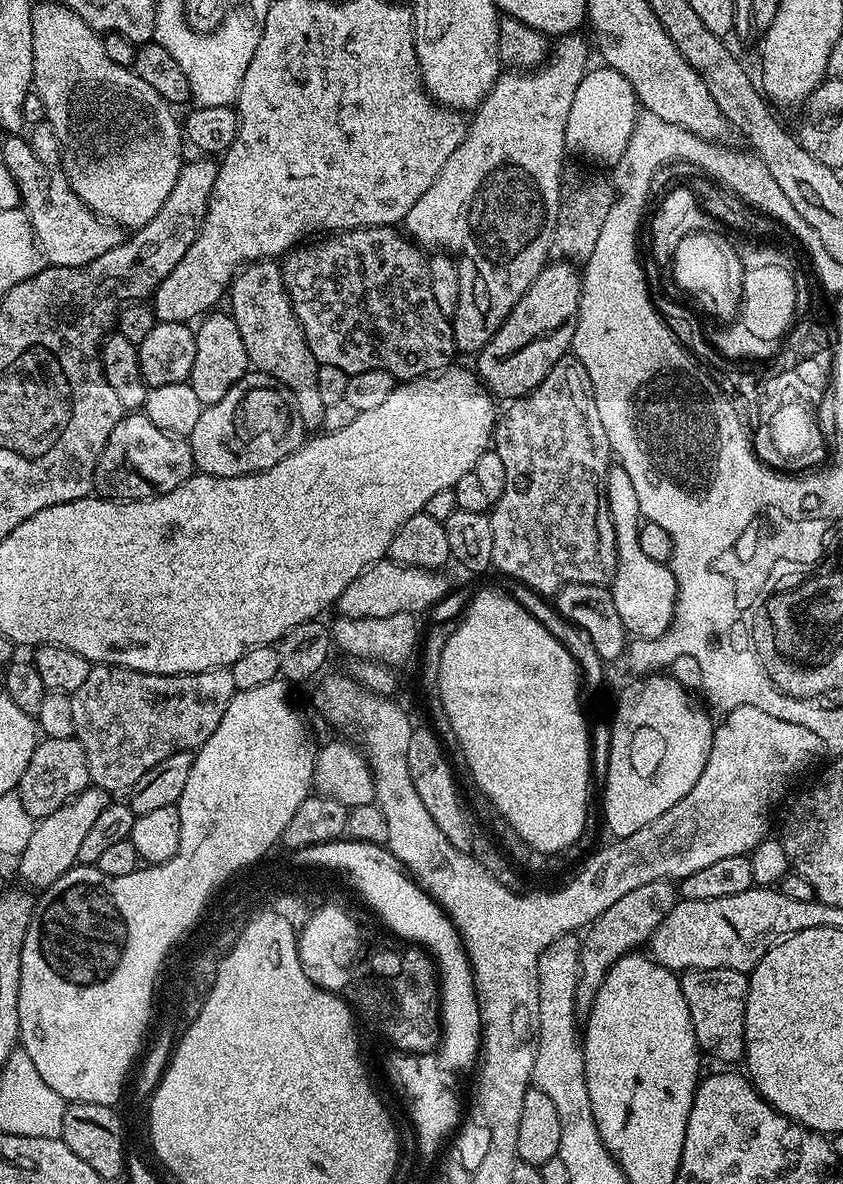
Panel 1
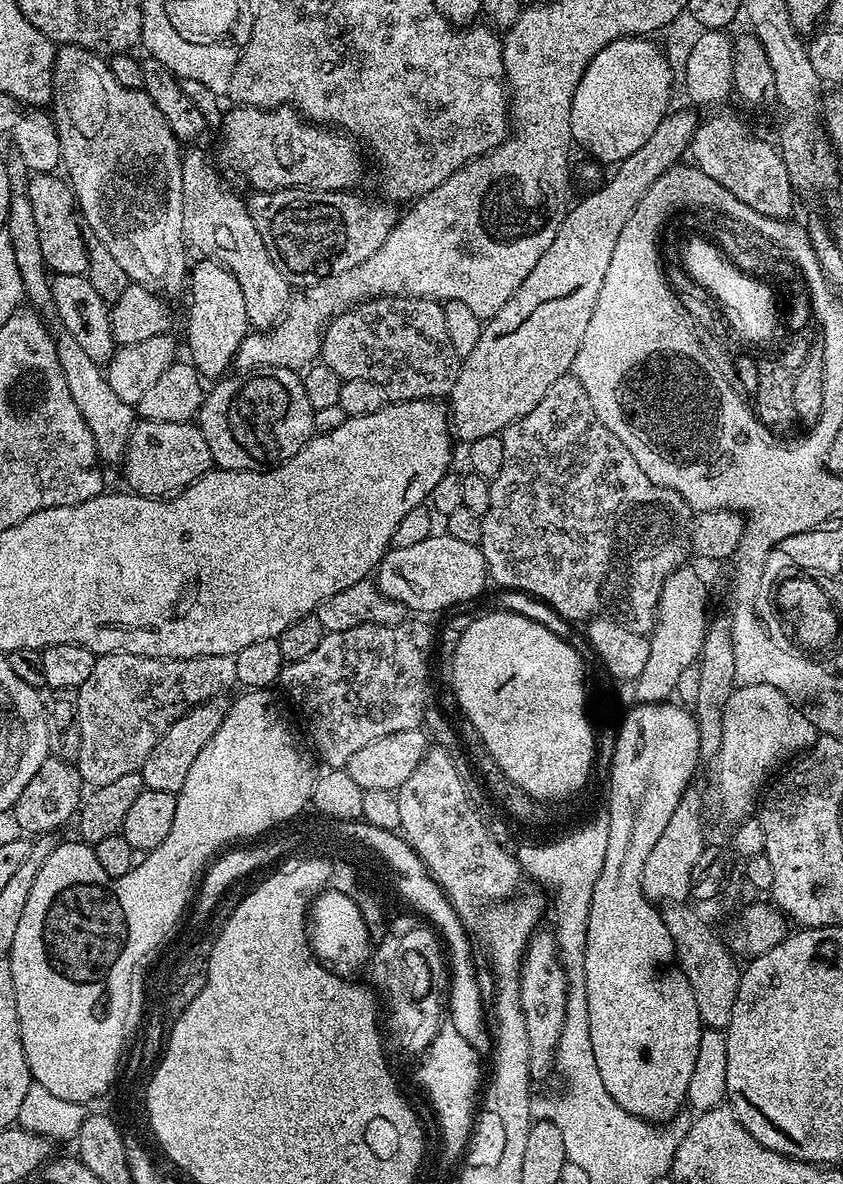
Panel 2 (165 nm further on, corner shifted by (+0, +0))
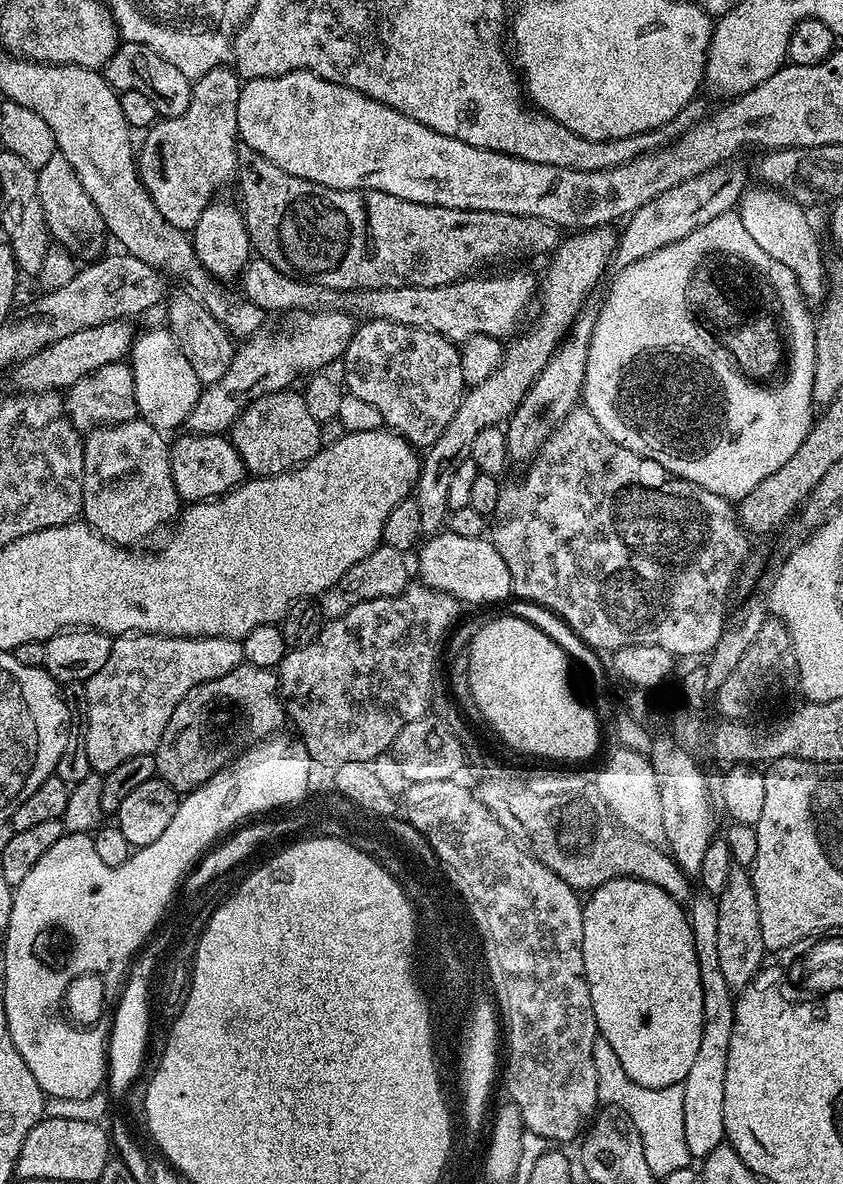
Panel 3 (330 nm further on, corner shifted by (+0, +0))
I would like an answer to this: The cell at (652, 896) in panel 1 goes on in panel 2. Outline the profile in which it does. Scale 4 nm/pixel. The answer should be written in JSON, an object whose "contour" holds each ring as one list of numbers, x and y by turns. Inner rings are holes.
{"contour":[[689,788,684,792,683,798,679,800,678,806,675,807,661,838,658,838,657,845,654,846,653,850,650,850,650,855,646,858,646,864,642,872,642,886,648,900,655,904,685,903,691,897,694,866,697,865,698,858,701,857,705,847,702,798,695,788]]}

